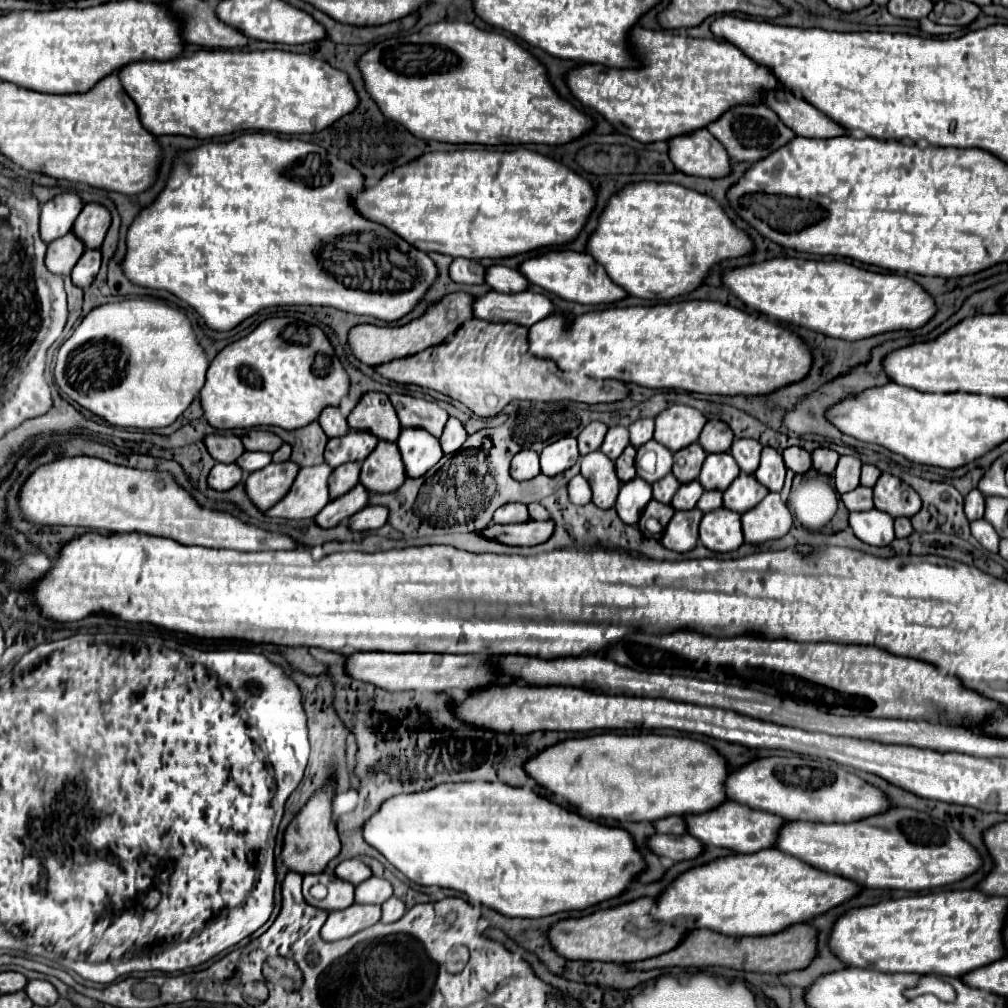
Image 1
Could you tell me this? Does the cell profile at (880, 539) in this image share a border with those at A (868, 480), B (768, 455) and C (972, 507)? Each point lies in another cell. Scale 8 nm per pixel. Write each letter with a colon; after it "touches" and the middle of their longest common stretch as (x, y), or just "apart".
A: apart
B: apart
C: apart

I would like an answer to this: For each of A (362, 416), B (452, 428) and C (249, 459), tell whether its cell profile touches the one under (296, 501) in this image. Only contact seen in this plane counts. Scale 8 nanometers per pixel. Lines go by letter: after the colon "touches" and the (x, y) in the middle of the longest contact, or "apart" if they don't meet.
A: apart
B: apart
C: apart

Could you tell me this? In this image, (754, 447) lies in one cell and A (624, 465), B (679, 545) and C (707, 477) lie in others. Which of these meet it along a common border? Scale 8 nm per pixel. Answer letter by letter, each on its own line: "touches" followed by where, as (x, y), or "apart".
A: apart
B: apart
C: touches (735, 461)

